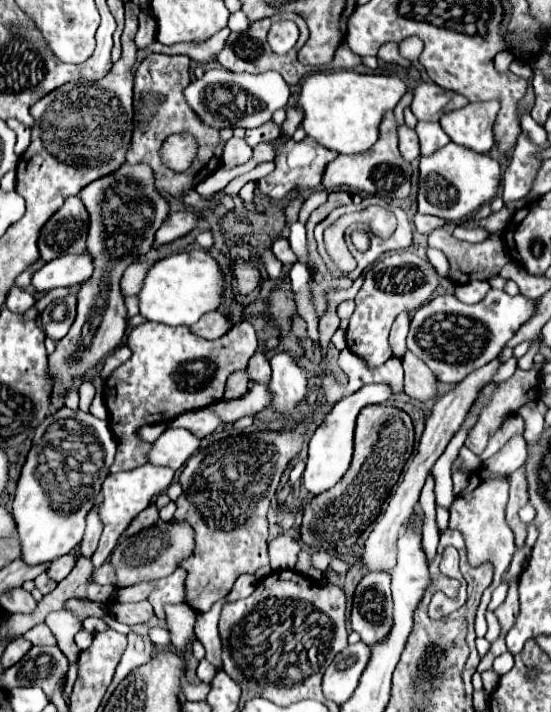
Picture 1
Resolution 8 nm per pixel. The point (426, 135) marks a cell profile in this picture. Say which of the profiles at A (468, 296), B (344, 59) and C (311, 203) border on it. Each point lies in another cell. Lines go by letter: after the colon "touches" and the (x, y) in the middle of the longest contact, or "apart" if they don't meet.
A: apart
B: apart
C: apart

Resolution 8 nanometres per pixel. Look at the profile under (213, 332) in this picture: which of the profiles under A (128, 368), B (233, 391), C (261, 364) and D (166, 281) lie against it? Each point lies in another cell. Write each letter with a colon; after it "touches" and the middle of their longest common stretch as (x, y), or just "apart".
A: touches (205, 337)
B: apart
C: apart
D: touches (202, 316)

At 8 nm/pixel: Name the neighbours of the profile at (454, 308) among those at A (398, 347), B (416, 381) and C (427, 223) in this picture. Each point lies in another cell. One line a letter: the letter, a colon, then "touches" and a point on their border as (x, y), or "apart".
A: touches (407, 334)
B: touches (424, 363)
C: apart

